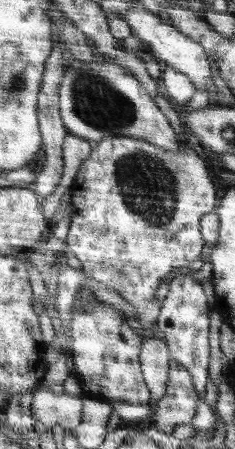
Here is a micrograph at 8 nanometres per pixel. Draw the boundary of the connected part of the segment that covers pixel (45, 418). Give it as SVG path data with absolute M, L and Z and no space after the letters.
M43 386L36 392L33 415L38 422L47 427L54 428L59 424L64 428L77 430L84 420L84 408L84 397L66 393L58 396L48 386Z

